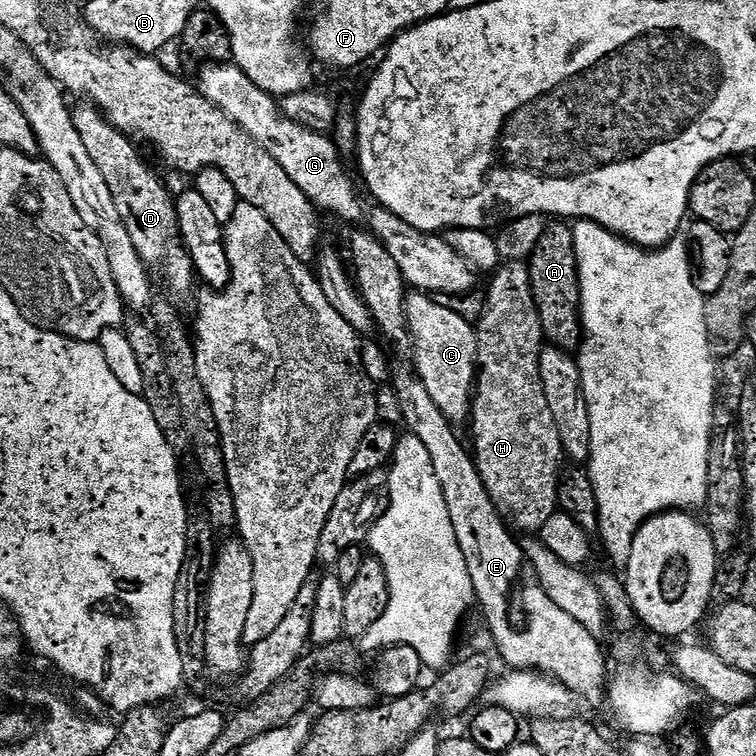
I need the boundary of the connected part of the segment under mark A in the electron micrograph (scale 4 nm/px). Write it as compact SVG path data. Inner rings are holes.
M564 222L545 223L542 239L526 263L545 341L553 348L575 353L584 343L584 323L580 320L580 275L571 227Z

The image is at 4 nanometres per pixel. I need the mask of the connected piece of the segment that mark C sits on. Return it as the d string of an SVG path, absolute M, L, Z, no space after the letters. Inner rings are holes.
M412 290L405 295L406 318L412 335L410 355L416 359L415 375L430 390L434 406L442 410L447 420L453 425L469 419L474 399L476 382L476 330L470 321L460 318L453 310L448 310L433 300L427 292Z

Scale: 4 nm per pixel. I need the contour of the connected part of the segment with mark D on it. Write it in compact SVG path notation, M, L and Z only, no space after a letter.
M80 102L80 105L75 105L72 108L72 121L74 130L78 130L78 138L82 138L94 166L98 166L106 186L110 186L114 207L130 233L134 250L138 250L138 258L142 258L153 277L160 276L161 282L168 287L167 295L177 305L191 305L198 288L198 277L190 254L180 243L180 227L173 193L168 193L167 186L156 177L155 170L140 157L140 152L136 149L139 147L132 137L120 133L104 118L95 104Z

